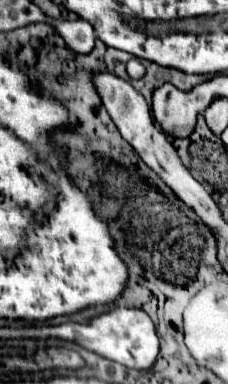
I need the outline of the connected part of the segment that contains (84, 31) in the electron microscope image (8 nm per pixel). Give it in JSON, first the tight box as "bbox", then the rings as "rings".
{"bbox":[55,19,95,53],"rings":[[[77,19],[77,21],[57,21],[55,23],[59,35],[65,39],[65,43],[77,51],[77,53],[89,53],[95,45],[95,31],[93,27],[83,21],[83,19]]]}

